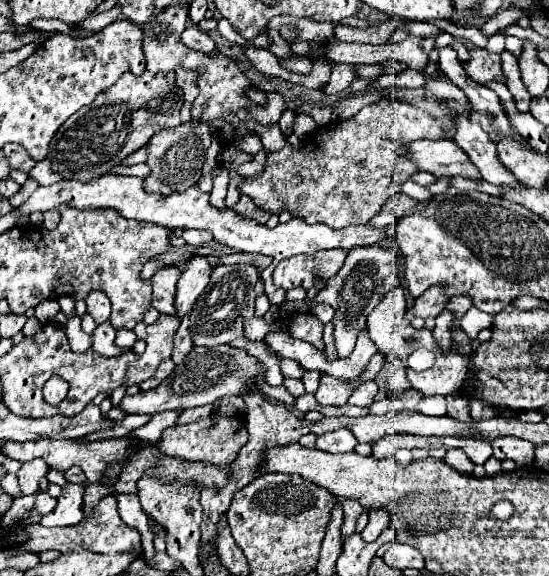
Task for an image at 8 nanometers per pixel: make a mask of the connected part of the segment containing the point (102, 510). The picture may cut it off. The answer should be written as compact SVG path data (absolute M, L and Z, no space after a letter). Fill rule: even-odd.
M105 497L99 501L99 505L93 511L95 515L89 519L83 519L79 525L75 527L55 527L55 529L47 529L39 523L25 525L25 531L31 535L31 541L27 541L23 547L31 553L41 553L47 549L57 549L61 553L73 551L73 549L87 549L91 553L123 553L123 551L133 551L139 553L141 547L141 535L131 529L129 525L123 523L123 519L117 513L117 501L115 497Z

